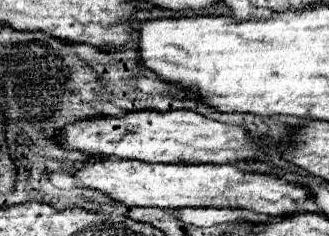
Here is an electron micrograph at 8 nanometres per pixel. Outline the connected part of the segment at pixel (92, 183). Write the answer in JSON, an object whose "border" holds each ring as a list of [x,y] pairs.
{"border":[[[102,158],[94,164],[86,164],[78,172],[74,172],[74,178],[84,188],[98,190],[112,198],[114,202],[120,202],[124,206],[158,206],[158,208],[248,208],[254,212],[262,212],[268,216],[282,216],[282,214],[294,214],[298,210],[312,210],[312,198],[308,196],[308,190],[298,184],[290,184],[284,178],[270,176],[270,174],[254,174],[254,172],[242,172],[234,164],[148,164],[140,160],[110,160]]]}

